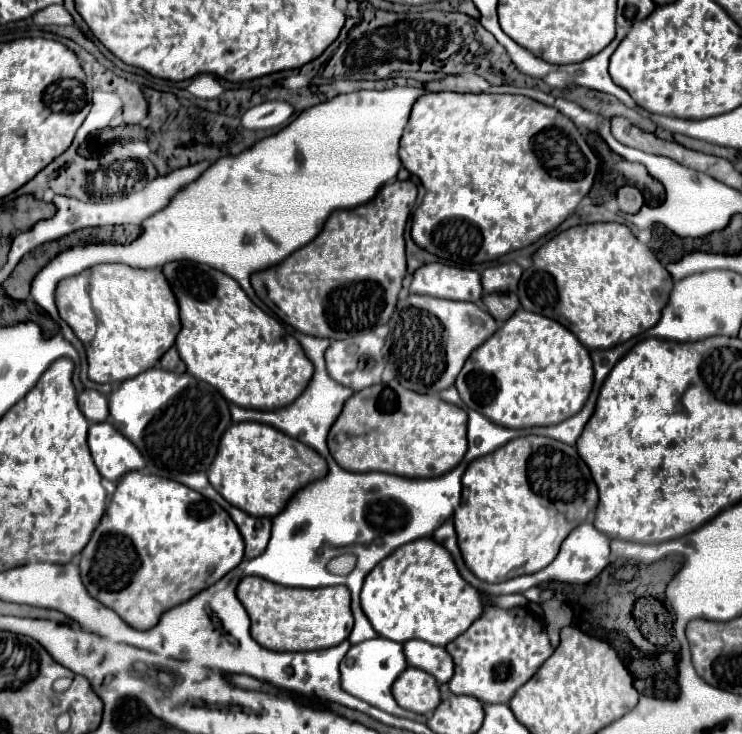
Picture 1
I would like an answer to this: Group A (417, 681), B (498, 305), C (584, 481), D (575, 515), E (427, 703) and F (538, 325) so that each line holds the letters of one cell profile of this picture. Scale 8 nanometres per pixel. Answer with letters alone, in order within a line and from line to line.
A E
B
C D
F

